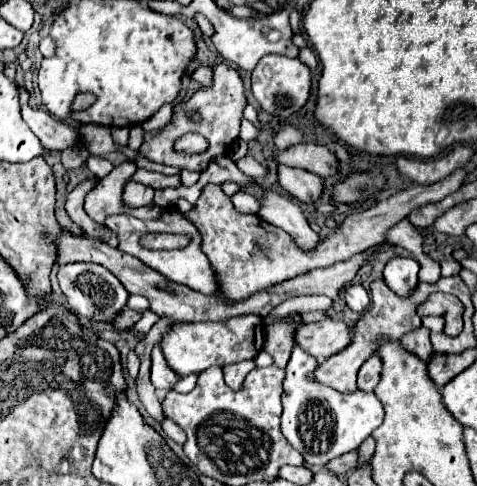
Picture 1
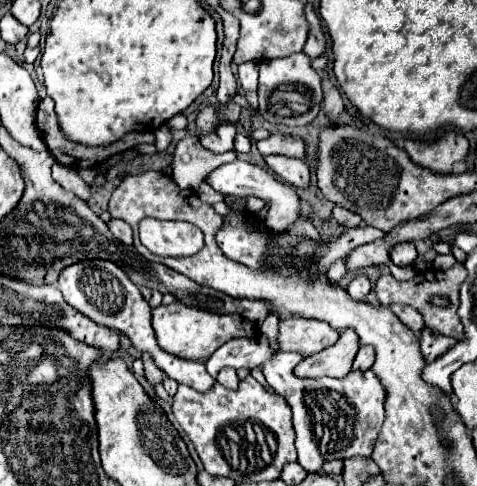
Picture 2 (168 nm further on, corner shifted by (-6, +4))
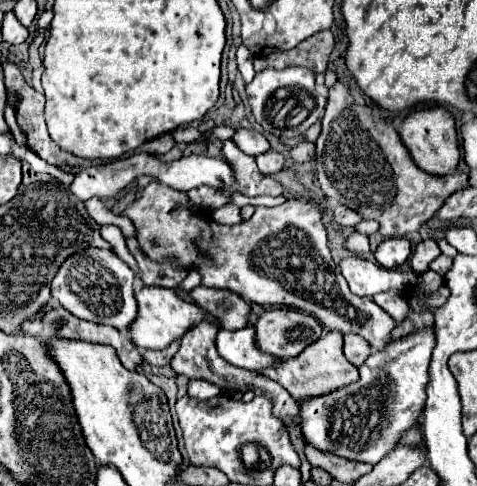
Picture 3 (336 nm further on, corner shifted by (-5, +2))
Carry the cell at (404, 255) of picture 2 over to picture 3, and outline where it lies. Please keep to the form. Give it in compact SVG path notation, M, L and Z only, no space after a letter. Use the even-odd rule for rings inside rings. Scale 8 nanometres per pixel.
M388 238L376 248L376 262L384 268L398 268L410 256L410 242L406 238Z

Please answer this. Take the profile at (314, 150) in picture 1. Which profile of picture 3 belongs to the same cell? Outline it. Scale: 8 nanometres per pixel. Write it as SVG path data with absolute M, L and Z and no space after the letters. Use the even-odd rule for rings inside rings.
M236 128L234 136L230 140L244 154L250 154L250 156L258 156L258 154L264 154L268 150L268 140L264 138L264 134L254 132L254 130L248 130L248 128Z

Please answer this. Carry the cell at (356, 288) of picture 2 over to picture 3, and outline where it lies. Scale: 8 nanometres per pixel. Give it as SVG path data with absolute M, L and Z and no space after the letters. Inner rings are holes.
M346 256L340 260L340 272L356 296L374 296L376 292L396 288L406 290L416 284L414 270L388 270L362 256Z

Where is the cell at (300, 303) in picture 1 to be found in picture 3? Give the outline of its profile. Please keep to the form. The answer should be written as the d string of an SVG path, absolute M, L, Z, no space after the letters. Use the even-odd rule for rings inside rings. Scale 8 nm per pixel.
M352 234L348 240L346 240L346 248L352 250L354 254L366 254L370 250L370 240L366 234Z

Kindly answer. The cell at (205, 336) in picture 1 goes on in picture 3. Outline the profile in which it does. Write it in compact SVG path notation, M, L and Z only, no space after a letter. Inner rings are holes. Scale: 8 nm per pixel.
M144 286L142 290L134 292L136 302L138 302L138 318L134 320L134 326L130 326L130 340L138 346L138 348L150 348L150 350L164 350L170 346L172 340L182 338L184 332L198 324L200 320L210 320L214 324L216 318L210 316L208 312L204 312L202 308L184 302L180 296L174 296L174 290L162 288L162 286Z

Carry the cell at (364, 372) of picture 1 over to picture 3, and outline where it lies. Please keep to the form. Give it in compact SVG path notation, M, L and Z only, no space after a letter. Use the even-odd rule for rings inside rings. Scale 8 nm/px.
M344 334L344 346L342 346L346 358L354 366L362 366L362 362L370 356L370 346L366 340L362 340L358 334Z

